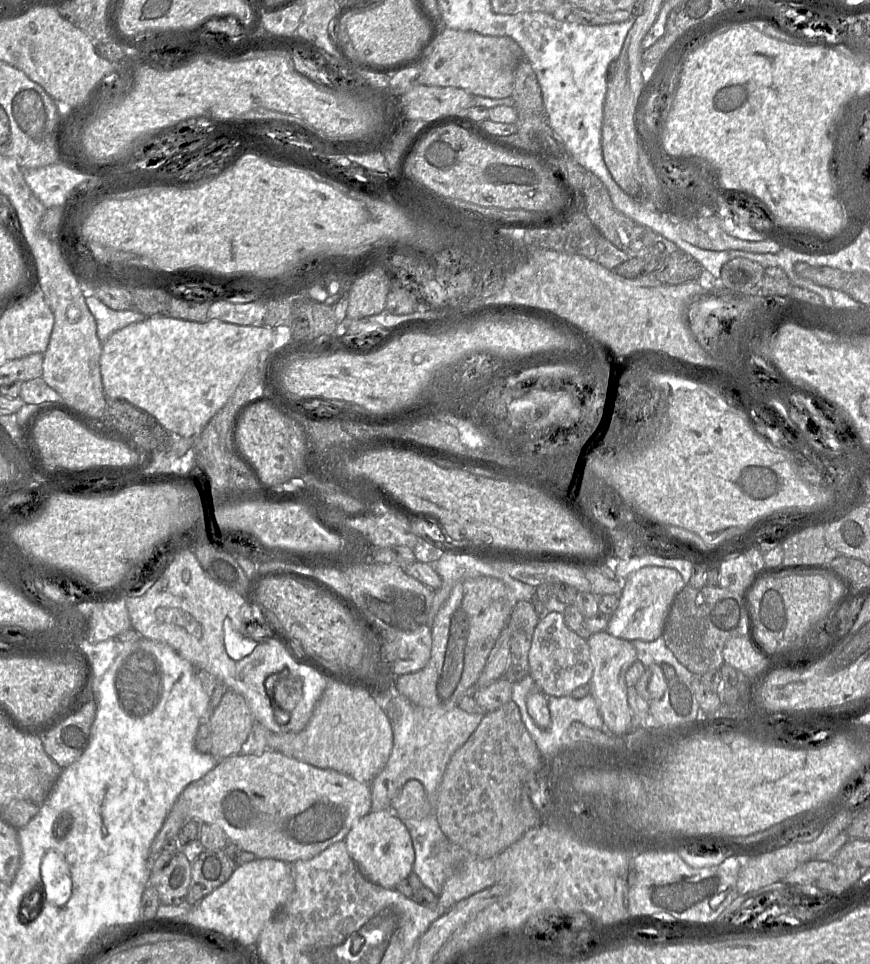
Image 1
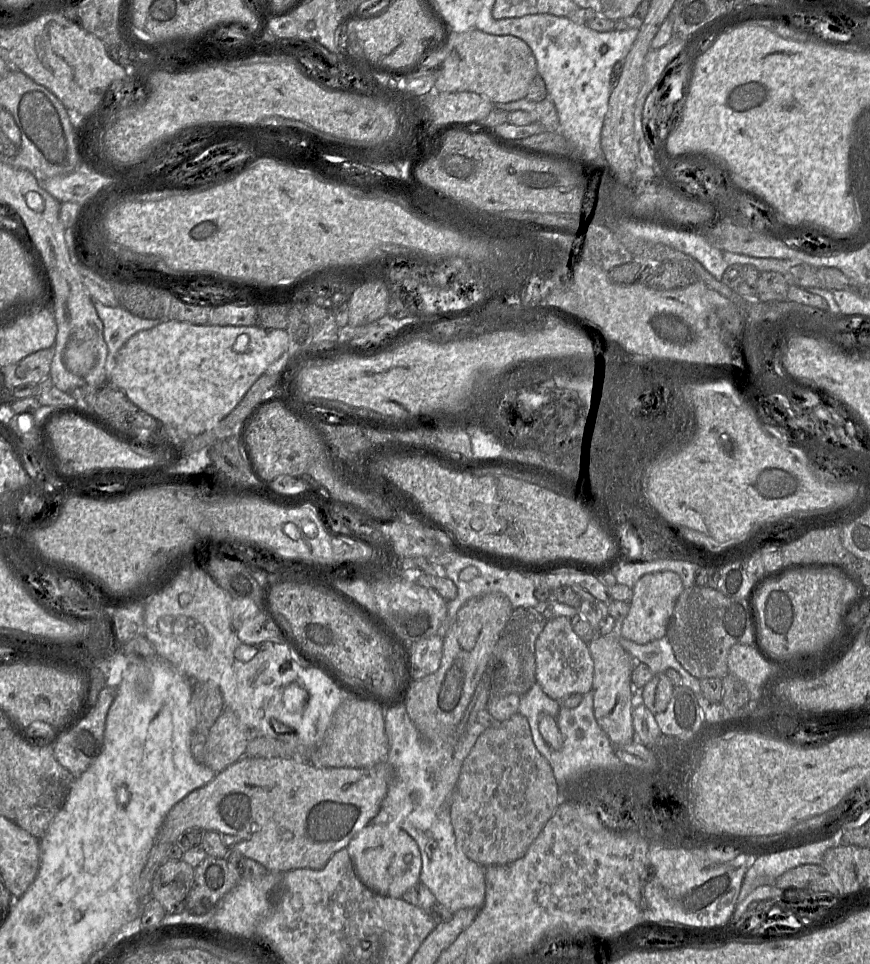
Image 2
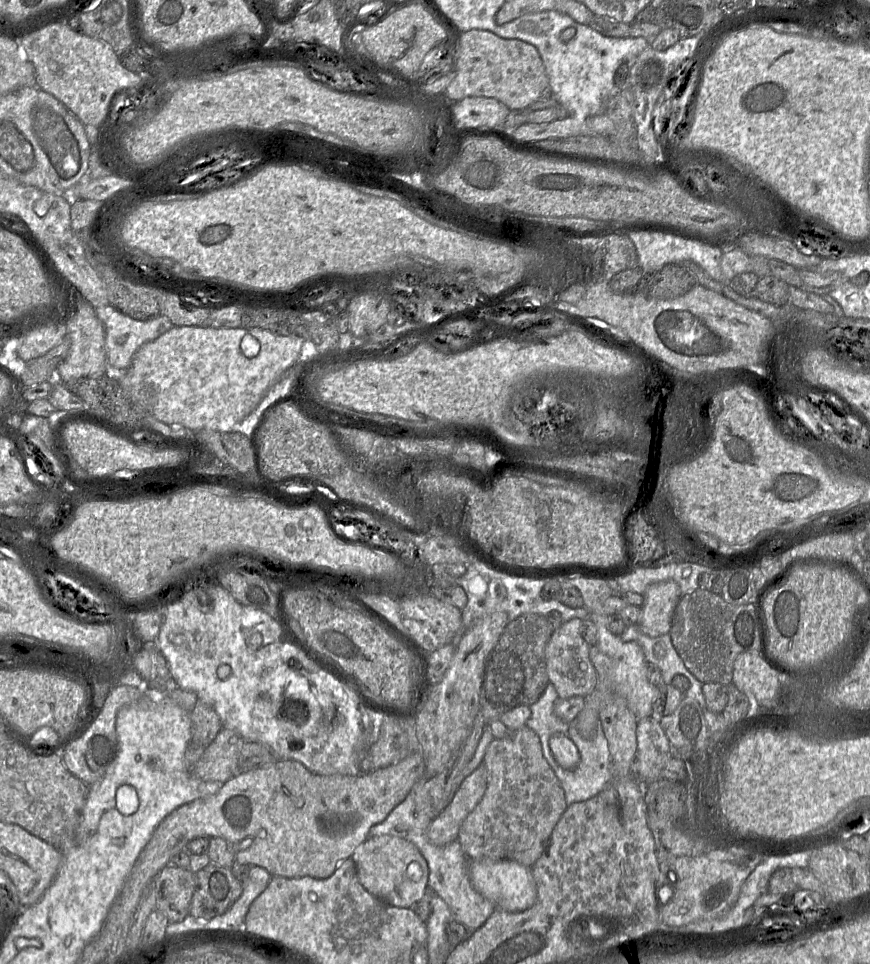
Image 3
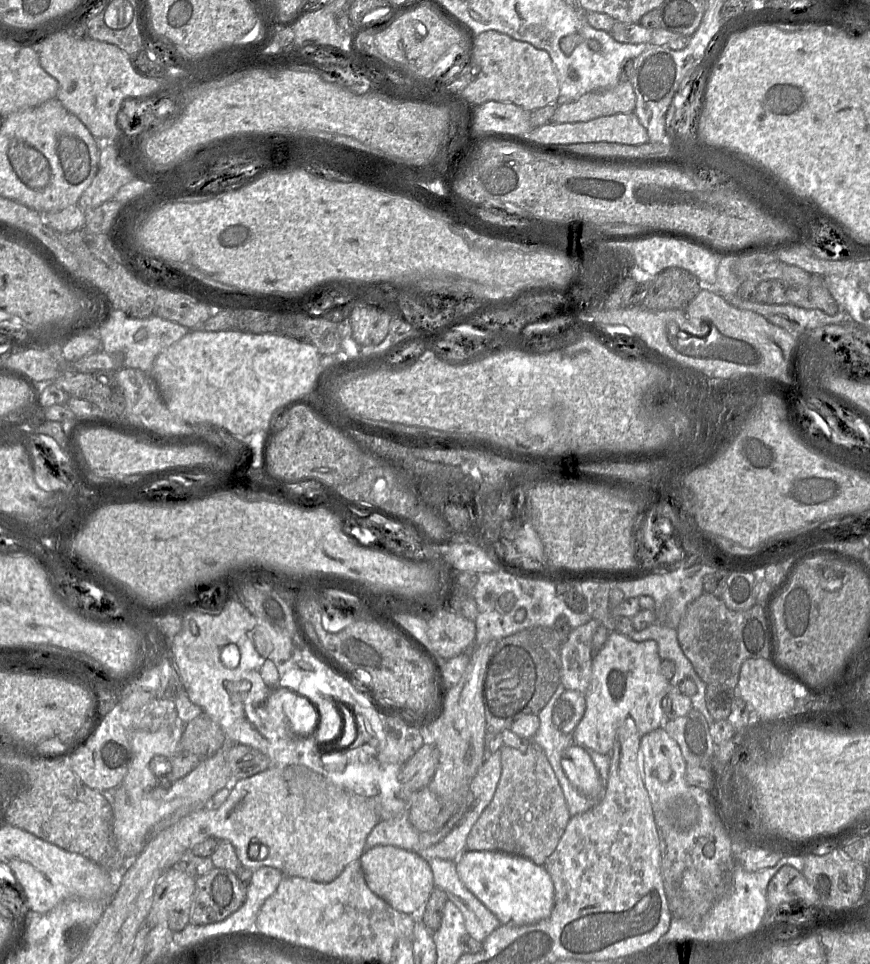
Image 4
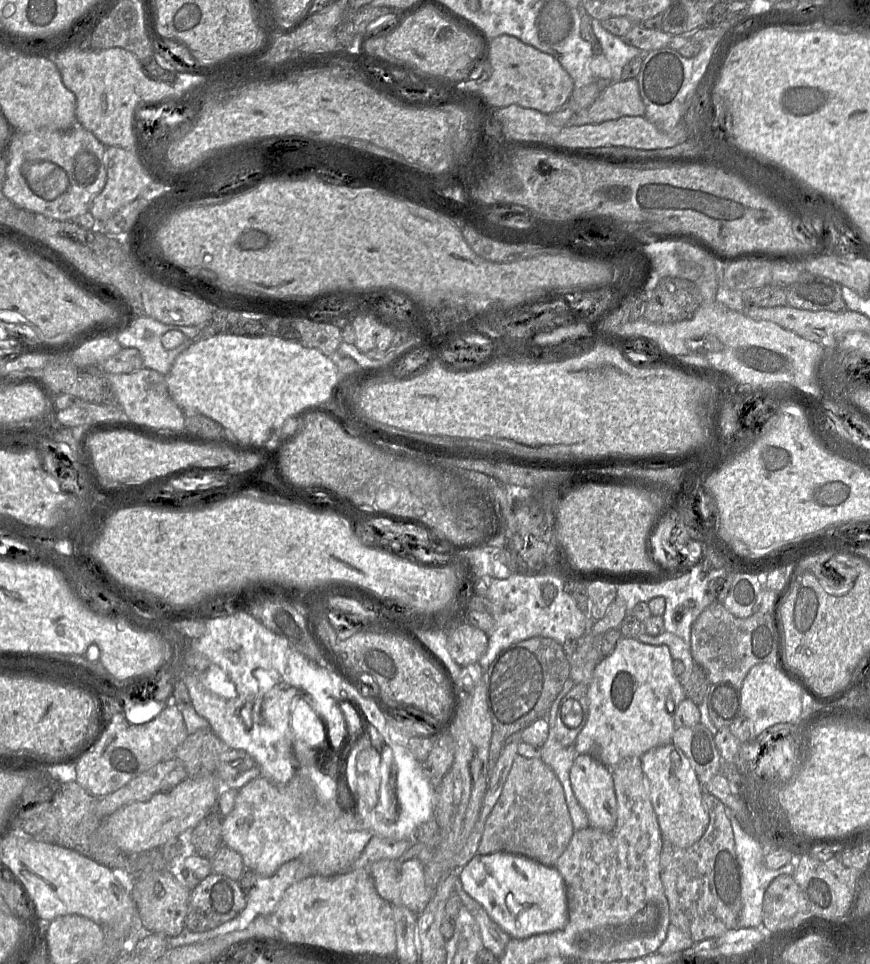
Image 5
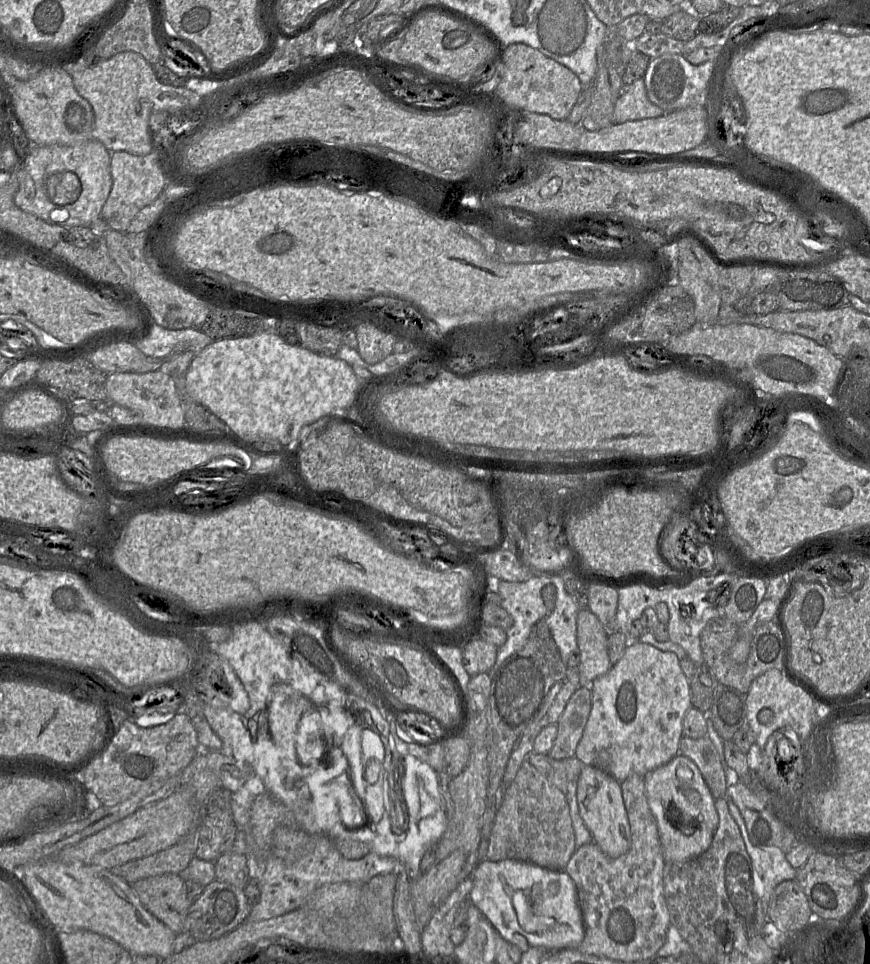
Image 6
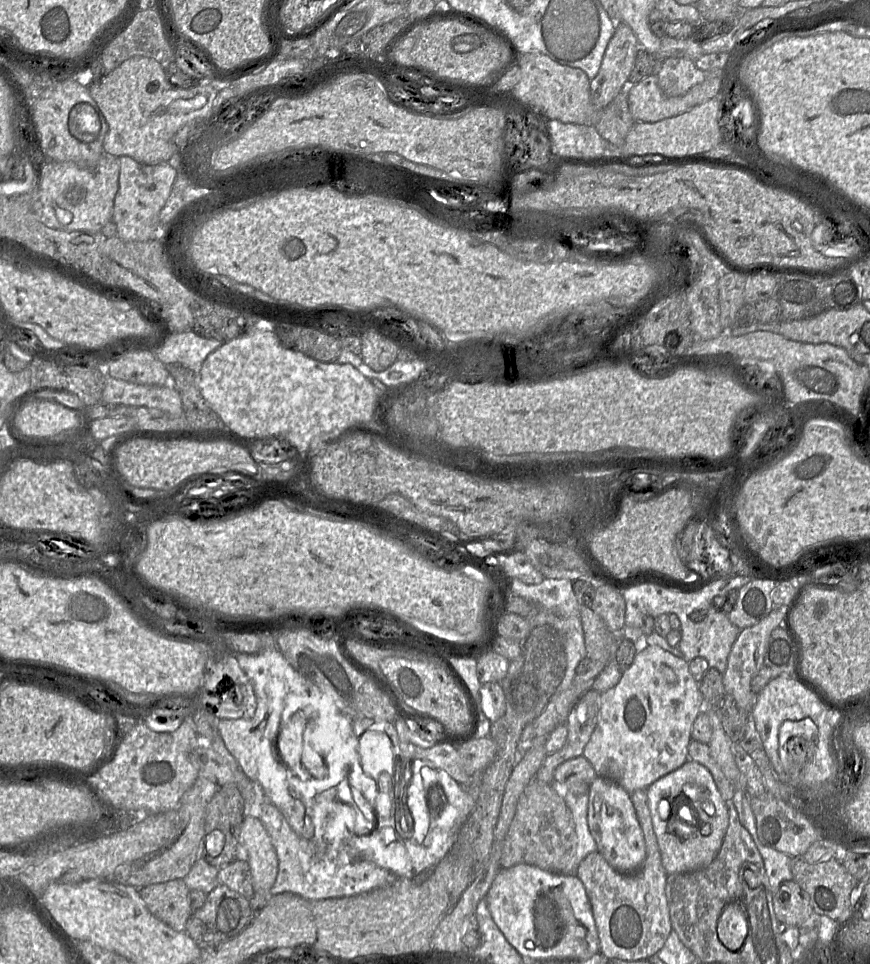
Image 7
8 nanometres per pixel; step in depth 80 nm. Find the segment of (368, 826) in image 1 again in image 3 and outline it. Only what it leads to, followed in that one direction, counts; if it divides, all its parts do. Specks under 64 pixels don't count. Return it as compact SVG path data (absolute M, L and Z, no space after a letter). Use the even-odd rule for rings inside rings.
M393 835L368 837L353 852L359 881L373 896L392 906L411 908L428 889L429 867L419 849Z

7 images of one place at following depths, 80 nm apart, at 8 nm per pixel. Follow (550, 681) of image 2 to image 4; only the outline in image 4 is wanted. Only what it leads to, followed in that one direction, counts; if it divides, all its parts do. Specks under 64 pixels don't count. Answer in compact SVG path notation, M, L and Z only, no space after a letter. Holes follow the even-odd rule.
M591 619L571 630L561 648L561 684L566 690L587 692L593 669L592 637L600 622Z

